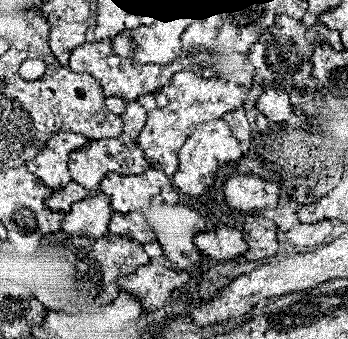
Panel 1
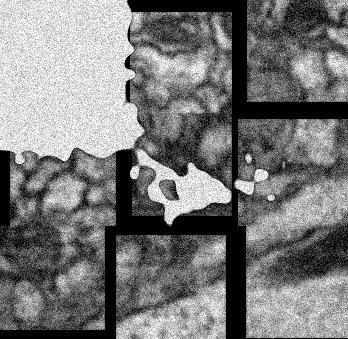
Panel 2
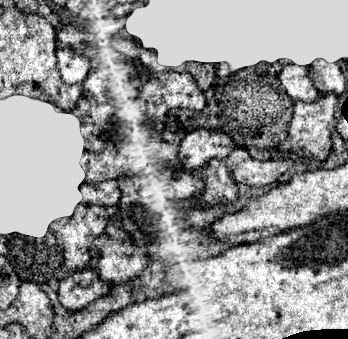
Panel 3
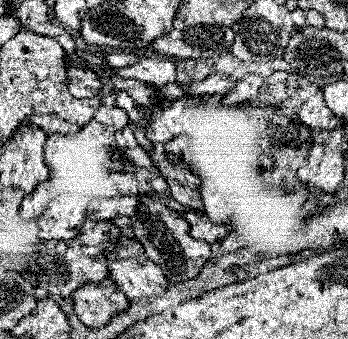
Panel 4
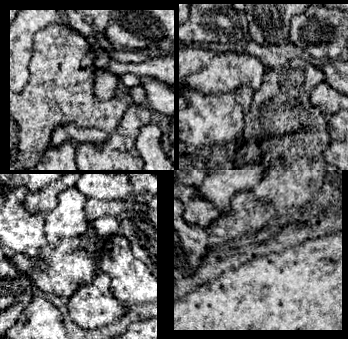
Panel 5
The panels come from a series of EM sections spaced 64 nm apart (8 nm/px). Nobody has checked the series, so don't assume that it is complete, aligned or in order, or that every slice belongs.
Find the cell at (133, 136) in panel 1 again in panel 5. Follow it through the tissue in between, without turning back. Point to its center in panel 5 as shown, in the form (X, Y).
(118, 153)

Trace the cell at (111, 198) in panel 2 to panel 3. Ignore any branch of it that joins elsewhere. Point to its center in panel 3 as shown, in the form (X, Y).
(106, 194)

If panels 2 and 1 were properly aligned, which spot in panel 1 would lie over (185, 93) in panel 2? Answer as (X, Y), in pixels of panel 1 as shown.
(213, 116)

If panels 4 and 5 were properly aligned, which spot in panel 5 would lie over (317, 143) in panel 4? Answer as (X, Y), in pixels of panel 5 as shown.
(332, 125)

